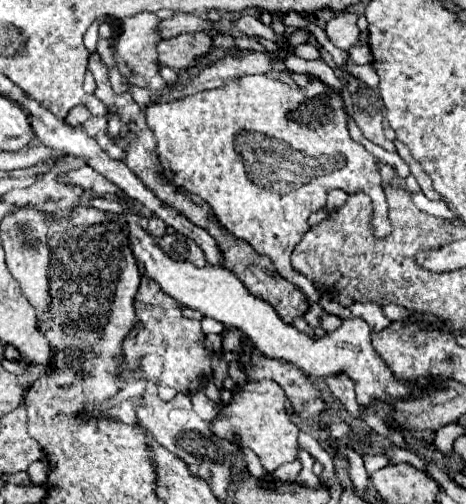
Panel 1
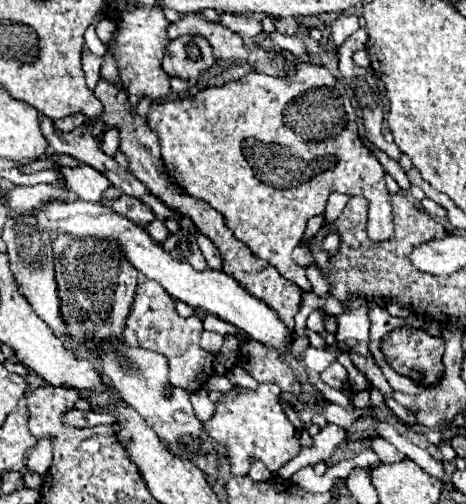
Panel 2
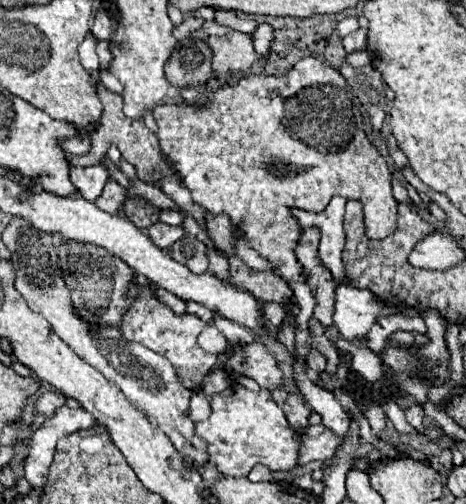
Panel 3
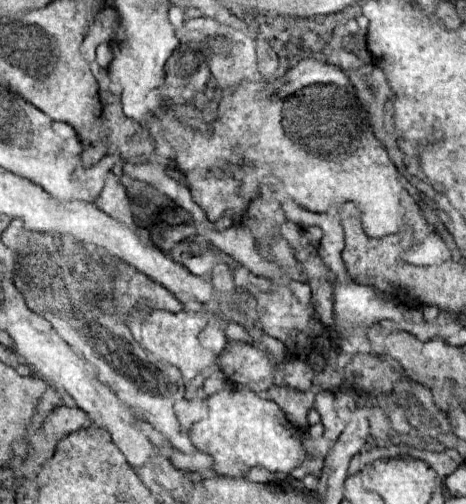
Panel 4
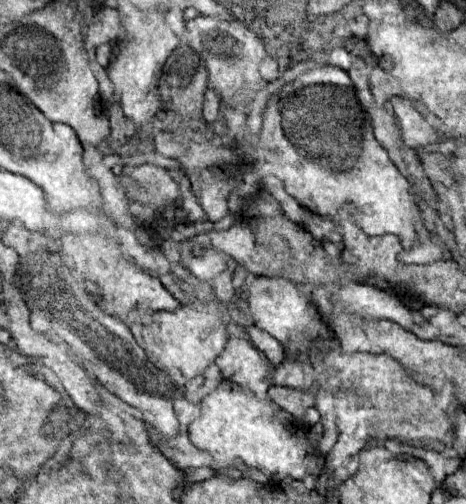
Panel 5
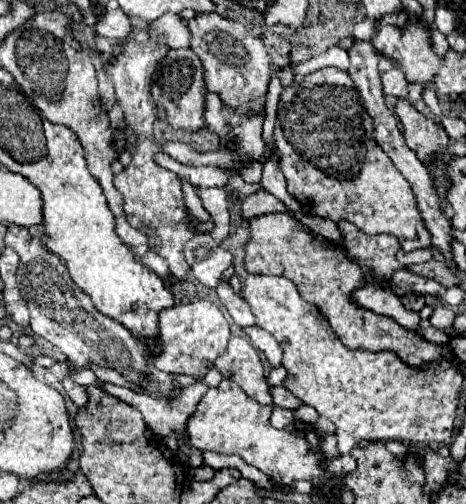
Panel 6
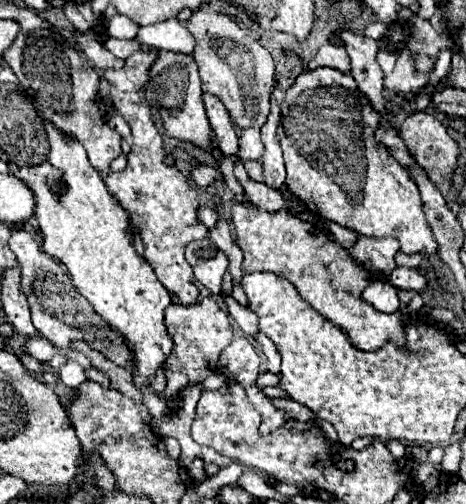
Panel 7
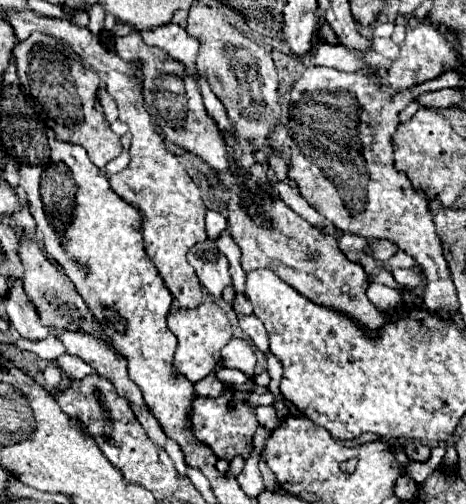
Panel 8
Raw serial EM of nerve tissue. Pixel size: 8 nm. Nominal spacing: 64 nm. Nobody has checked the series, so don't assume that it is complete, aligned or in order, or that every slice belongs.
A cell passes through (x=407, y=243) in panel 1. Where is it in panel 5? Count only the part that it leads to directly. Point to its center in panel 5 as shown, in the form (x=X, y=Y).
(x=375, y=259)

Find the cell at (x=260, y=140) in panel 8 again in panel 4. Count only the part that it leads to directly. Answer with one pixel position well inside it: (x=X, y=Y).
(x=233, y=51)

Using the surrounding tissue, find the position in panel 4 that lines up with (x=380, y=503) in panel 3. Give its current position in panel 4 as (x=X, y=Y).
(x=380, y=503)

